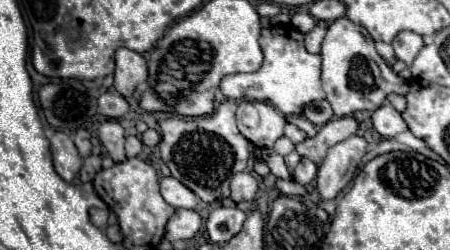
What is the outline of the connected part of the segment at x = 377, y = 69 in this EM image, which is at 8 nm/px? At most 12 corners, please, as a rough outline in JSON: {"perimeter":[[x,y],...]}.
{"perimeter":[[347,17],[321,47],[323,91],[337,117],[375,111],[409,79]]}

